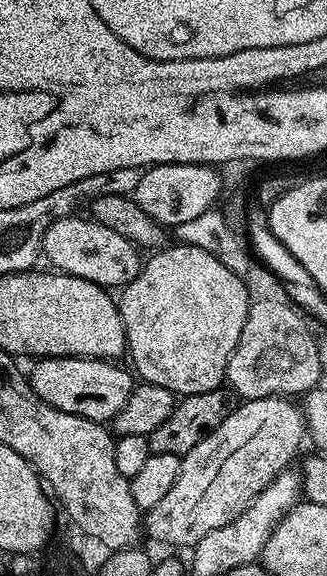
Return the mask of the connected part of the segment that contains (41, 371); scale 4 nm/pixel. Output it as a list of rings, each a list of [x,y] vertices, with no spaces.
[[[43,357],[31,365],[28,380],[39,399],[54,409],[103,423],[113,422],[136,384],[129,368],[121,369],[121,364],[95,357]]]

